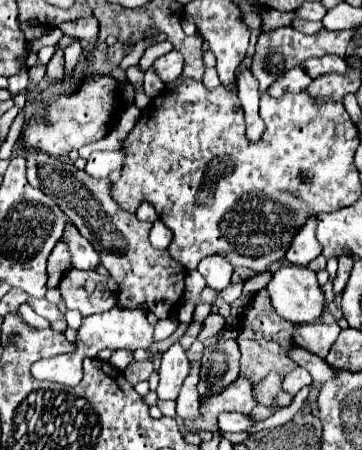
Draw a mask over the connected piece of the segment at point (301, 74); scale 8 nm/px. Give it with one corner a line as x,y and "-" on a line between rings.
299,65
289,69
281,79
277,79
271,87
269,87
269,95
271,97
281,97
285,93
297,93
297,91
305,91
309,87
313,79
307,75
307,71

